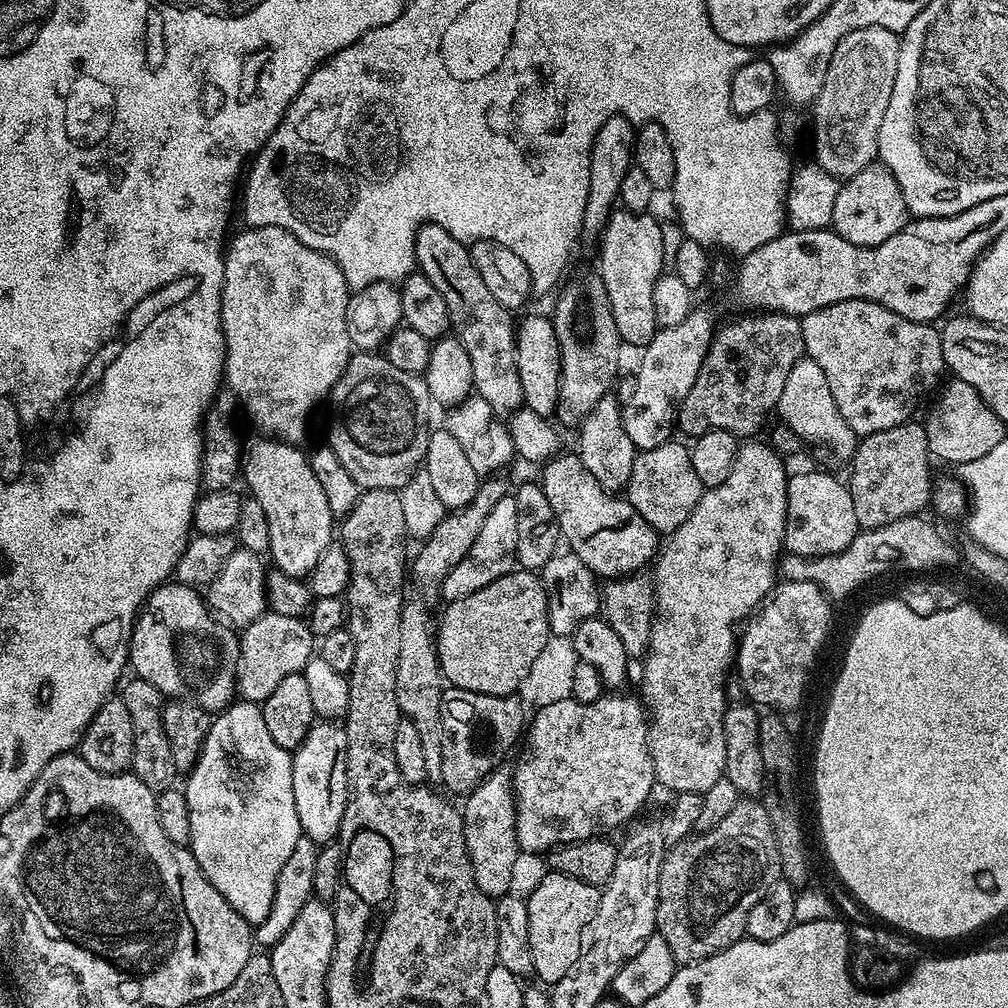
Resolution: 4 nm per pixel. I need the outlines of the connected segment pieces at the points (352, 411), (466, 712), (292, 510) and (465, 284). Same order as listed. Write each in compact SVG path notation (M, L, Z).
M357 351L348 357L348 364L332 387L331 403L340 404L332 412L329 422L327 447L338 454L342 466L350 470L350 478L360 484L361 489L390 488L399 490L423 465L428 445L428 407L434 401L428 392L423 375L406 374L398 366L390 366L387 356L376 352Z
M451 686L444 688L444 693L442 694L442 762L440 763L440 780L442 784L445 784L445 786L449 788L449 790L447 789L449 793L461 792L461 794L467 794L473 792L495 768L499 768L505 763L504 755L511 750L512 743L514 743L519 736L521 739L522 733L525 731L526 716L524 720L524 711L526 711L525 705L521 703L519 695L516 694L511 696L491 696L490 694L478 694L477 692L462 690L461 688Z
M260 438L264 440L256 440L252 445L247 445L246 451L242 456L242 480L243 483L248 483L251 499L262 502L262 510L266 510L266 526L270 526L270 546L267 550L267 555L272 556L271 563L278 570L282 570L286 574L297 578L307 578L309 574L314 570L314 566L318 566L318 558L322 558L322 553L326 551L326 546L330 546L334 542L334 517L330 510L330 505L326 502L326 494L322 491L322 485L318 483L318 477L314 475L312 469L311 459L307 455L303 456L300 453L301 449L294 444L288 444L284 440L278 440L275 438Z
M422 224L416 229L416 266L420 273L434 285L434 290L438 290L438 294L442 294L442 302L446 302L448 307L448 323L451 331L460 339L462 346L466 346L466 354L470 354L470 370L472 371L472 387L475 395L486 398L486 402L490 402L492 411L497 417L507 418L516 411L517 408L524 404L524 395L522 394L522 382L518 378L518 358L516 357L516 330L517 325L512 324L513 313L506 306L502 306L502 302L498 302L498 298L494 298L494 294L490 294L486 282L482 282L482 274L478 274L478 270L472 261L472 254L469 245L463 240L456 240L446 230L442 230L442 226L437 224Z

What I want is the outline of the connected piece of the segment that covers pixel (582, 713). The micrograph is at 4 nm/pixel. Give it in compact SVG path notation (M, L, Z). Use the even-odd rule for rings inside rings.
M602 694L594 702L586 702L585 704L571 698L550 702L535 713L537 716L533 720L531 717L526 728L528 749L521 754L520 761L514 764L512 773L512 795L516 797L516 840L520 844L521 853L541 852L541 854L547 854L553 848L559 848L561 844L572 844L575 840L591 840L601 834L608 834L611 828L616 828L619 824L630 819L647 802L652 788L657 787L656 771L652 765L650 750L648 749L648 722L650 717L639 695L620 695L624 694Z

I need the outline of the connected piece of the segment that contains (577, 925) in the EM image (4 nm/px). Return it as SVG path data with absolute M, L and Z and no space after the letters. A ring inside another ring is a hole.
M549 871L536 884L532 893L527 893L530 914L530 958L532 970L541 985L551 986L558 982L574 966L582 942L582 930L594 914L600 901L601 889L594 884L578 882L561 872Z

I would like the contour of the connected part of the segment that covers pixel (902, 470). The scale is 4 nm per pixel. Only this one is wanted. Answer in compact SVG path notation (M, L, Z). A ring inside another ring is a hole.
M905 422L898 426L890 426L890 430L878 430L878 434L863 437L857 443L855 453L850 461L852 480L847 481L854 498L854 518L858 518L861 529L886 526L890 522L898 522L907 516L923 513L932 499L934 475L928 469L930 453L927 446L926 430L923 423Z

